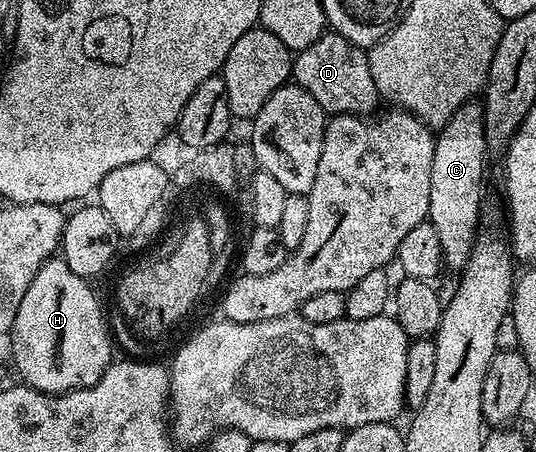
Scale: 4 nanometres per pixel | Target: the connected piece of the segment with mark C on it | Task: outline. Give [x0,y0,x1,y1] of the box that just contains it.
[427,102,489,274]

